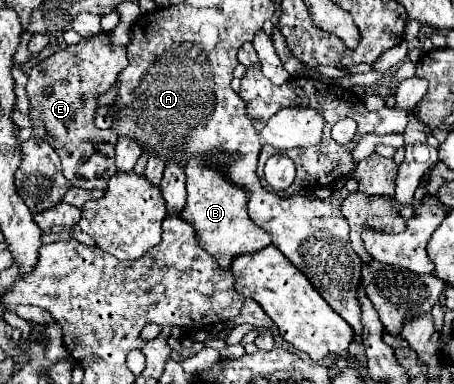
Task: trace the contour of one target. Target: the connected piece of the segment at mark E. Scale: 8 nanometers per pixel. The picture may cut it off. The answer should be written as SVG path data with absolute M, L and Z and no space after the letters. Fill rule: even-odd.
M108 32L80 42L78 46L66 46L54 52L50 58L34 64L26 94L30 98L32 134L50 142L62 160L62 172L76 188L104 190L108 180L118 172L116 168L116 140L110 130L98 130L94 124L96 100L116 82L118 74L128 66L126 48L112 46Z

